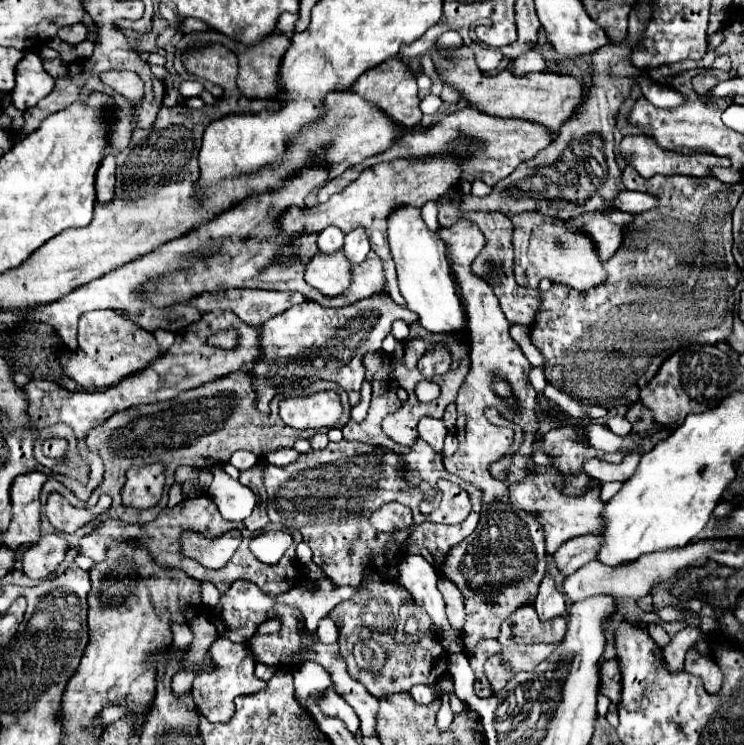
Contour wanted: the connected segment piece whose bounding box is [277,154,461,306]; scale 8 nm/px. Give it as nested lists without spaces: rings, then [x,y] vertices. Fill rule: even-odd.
[[[443,154],[439,158],[429,160],[393,160],[393,162],[379,162],[375,166],[369,166],[361,172],[357,182],[349,184],[343,192],[329,198],[325,204],[315,206],[289,206],[285,214],[279,216],[279,226],[283,234],[293,240],[303,234],[319,234],[327,226],[337,226],[347,234],[349,230],[363,228],[371,250],[383,260],[383,270],[387,278],[387,294],[399,304],[407,306],[399,288],[397,288],[397,276],[395,276],[395,264],[389,254],[389,242],[387,242],[387,218],[397,206],[417,206],[421,208],[429,200],[437,200],[439,196],[447,194],[461,176],[459,158],[453,154]],[[349,212],[349,214],[347,214]]]

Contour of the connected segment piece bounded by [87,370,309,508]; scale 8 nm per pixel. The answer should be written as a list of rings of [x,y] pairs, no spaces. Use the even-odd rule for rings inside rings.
[[[239,370],[239,372],[227,374],[225,378],[207,382],[207,384],[195,388],[195,390],[185,390],[173,400],[165,400],[165,402],[157,402],[157,404],[149,404],[149,406],[135,406],[135,408],[113,414],[101,426],[93,428],[87,436],[87,448],[101,454],[105,467],[103,484],[95,490],[95,503],[98,501],[97,496],[109,494],[113,498],[113,506],[119,504],[121,508],[125,508],[121,504],[121,488],[125,484],[125,472],[131,466],[147,466],[147,464],[157,464],[157,462],[165,464],[165,478],[167,478],[165,480],[165,492],[169,492],[171,482],[173,482],[173,472],[177,470],[177,466],[203,468],[203,466],[219,464],[219,462],[229,462],[231,454],[237,452],[237,450],[249,450],[257,456],[265,456],[265,454],[269,454],[277,448],[283,448],[283,446],[291,448],[297,438],[309,438],[309,430],[305,434],[305,430],[289,428],[279,418],[279,408],[277,408],[279,402],[273,400],[271,402],[271,414],[265,416],[259,410],[255,410],[253,398],[255,396],[253,396],[249,374]]]

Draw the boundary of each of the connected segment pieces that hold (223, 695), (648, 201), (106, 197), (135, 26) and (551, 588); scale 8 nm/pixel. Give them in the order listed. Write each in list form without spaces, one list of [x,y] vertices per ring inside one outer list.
[[[217,638],[211,644],[211,658],[215,662],[215,670],[195,678],[195,682],[193,682],[193,698],[195,698],[201,714],[209,722],[229,722],[233,712],[235,712],[233,700],[237,696],[255,694],[257,690],[263,690],[265,682],[259,680],[253,674],[255,662],[253,662],[253,656],[251,656],[251,652],[249,652],[249,648],[245,644],[233,644],[227,638],[225,640]]]
[[[621,192],[617,198],[613,198],[613,202],[609,204],[609,208],[613,210],[621,210],[627,214],[641,214],[651,210],[657,204],[657,198],[651,194],[641,194],[641,192]]]
[[[109,154],[103,158],[99,172],[97,172],[97,200],[99,204],[109,204],[115,194],[115,156]]]
[[[147,4],[145,16],[143,16],[141,20],[137,20],[137,22],[123,20],[119,26],[121,26],[121,28],[131,28],[131,30],[135,30],[135,32],[147,32],[147,30],[151,30],[151,18],[153,18],[153,8],[151,8],[151,4]]]
[[[549,576],[541,582],[539,594],[535,598],[535,610],[541,620],[549,620],[549,618],[557,618],[557,616],[565,614],[563,594],[555,588],[555,584]]]

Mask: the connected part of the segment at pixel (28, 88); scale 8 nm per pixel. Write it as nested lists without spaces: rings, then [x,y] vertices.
[[[27,52],[17,66],[17,84],[11,92],[13,104],[19,110],[33,108],[41,98],[45,98],[55,86],[55,80],[45,72],[39,56]]]

